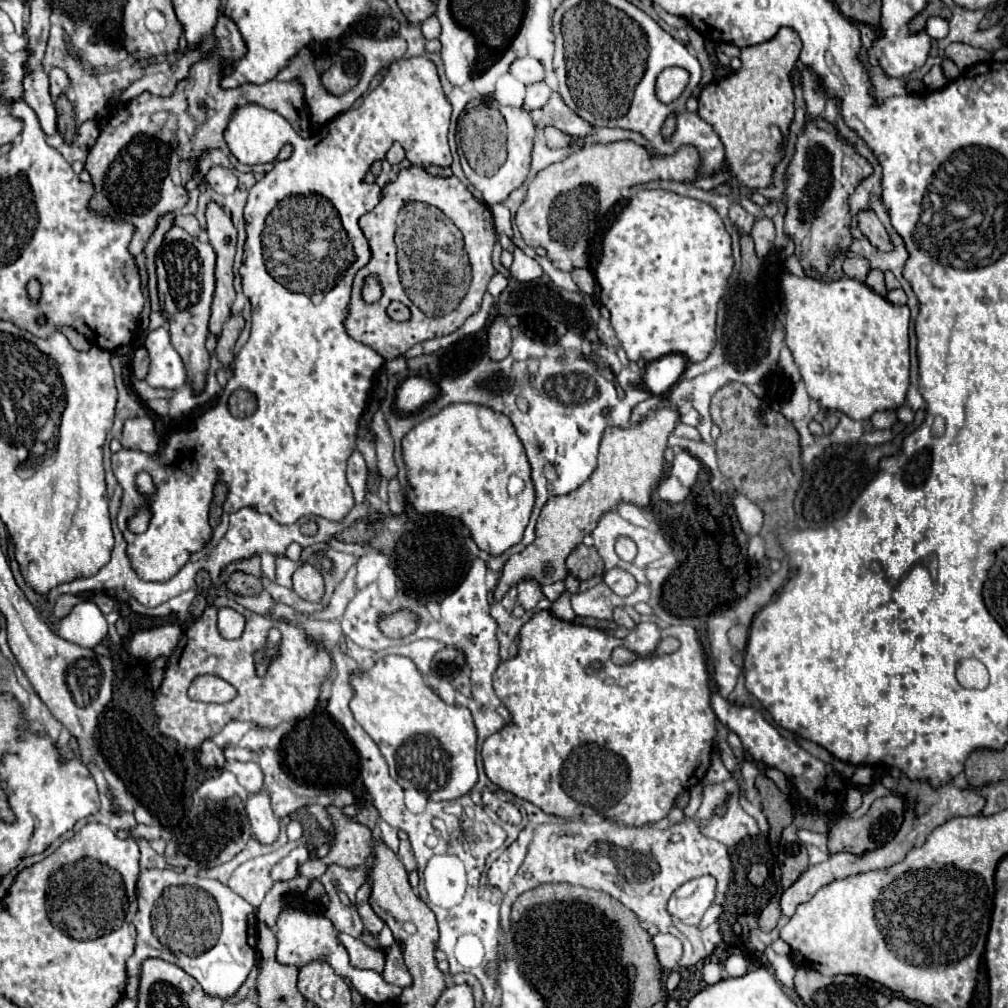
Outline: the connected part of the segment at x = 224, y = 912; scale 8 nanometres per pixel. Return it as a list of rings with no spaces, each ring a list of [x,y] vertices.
[[[141,870],[135,890],[139,904],[133,918],[137,948],[127,960],[125,996],[137,1000],[143,960],[161,958],[181,966],[209,996],[233,998],[255,964],[257,916],[253,906],[219,880],[187,876],[175,870]]]

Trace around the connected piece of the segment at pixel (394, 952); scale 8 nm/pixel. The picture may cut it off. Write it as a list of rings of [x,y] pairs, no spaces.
[[[393,944],[391,948],[387,948],[387,964],[385,964],[385,970],[383,970],[383,978],[385,978],[385,982],[395,984],[399,988],[407,988],[413,982],[411,974],[407,972],[407,968],[403,964],[399,944]]]

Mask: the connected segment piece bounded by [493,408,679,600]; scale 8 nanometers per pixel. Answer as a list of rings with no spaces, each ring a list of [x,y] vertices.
[[[659,408],[637,426],[605,428],[599,446],[599,464],[595,472],[575,492],[565,496],[551,496],[545,502],[535,526],[535,542],[507,560],[497,588],[493,592],[493,598],[501,600],[513,586],[525,580],[537,580],[539,584],[553,584],[563,580],[567,576],[567,556],[595,528],[603,512],[611,510],[619,500],[633,502],[637,506],[647,506],[651,492],[657,488],[663,476],[663,452],[667,448],[667,438],[677,424],[677,418],[677,410]]]

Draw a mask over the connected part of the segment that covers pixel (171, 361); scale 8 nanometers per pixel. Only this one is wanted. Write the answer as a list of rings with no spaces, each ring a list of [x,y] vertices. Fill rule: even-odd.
[[[167,326],[149,332],[145,348],[147,352],[151,350],[151,372],[147,374],[147,382],[153,388],[177,390],[185,384],[187,372],[181,358],[177,356],[177,350],[171,346]]]

